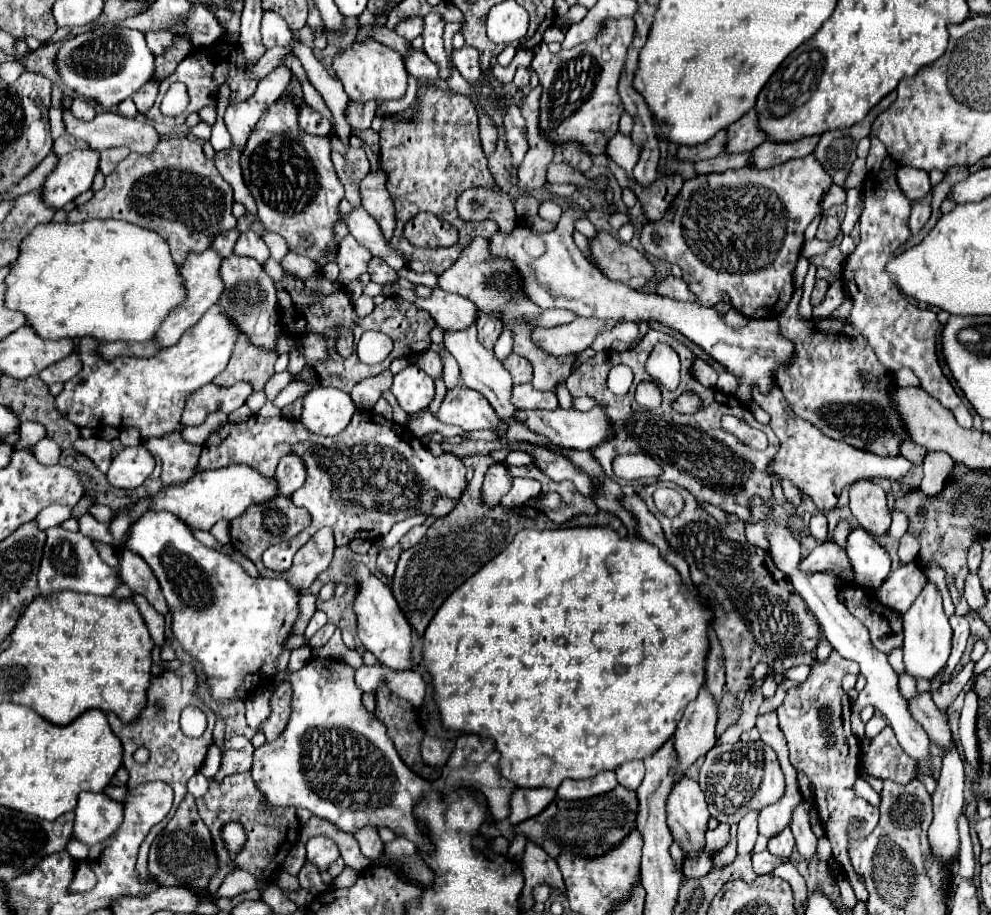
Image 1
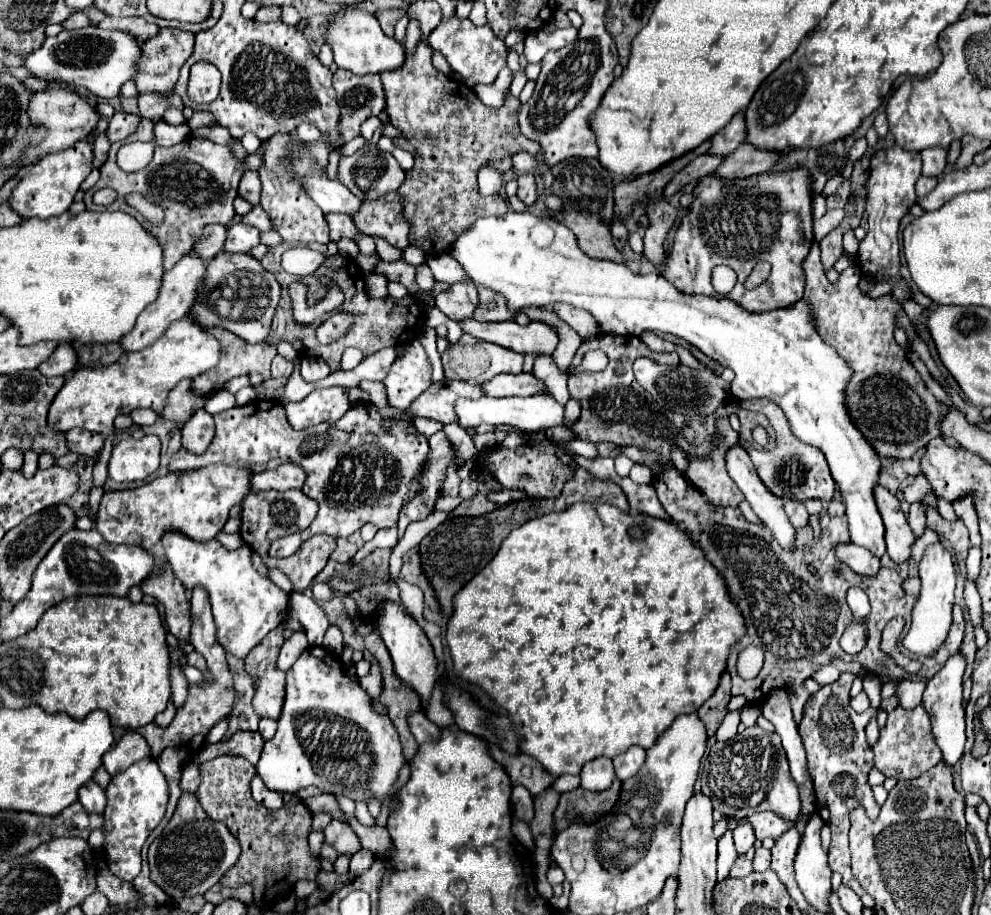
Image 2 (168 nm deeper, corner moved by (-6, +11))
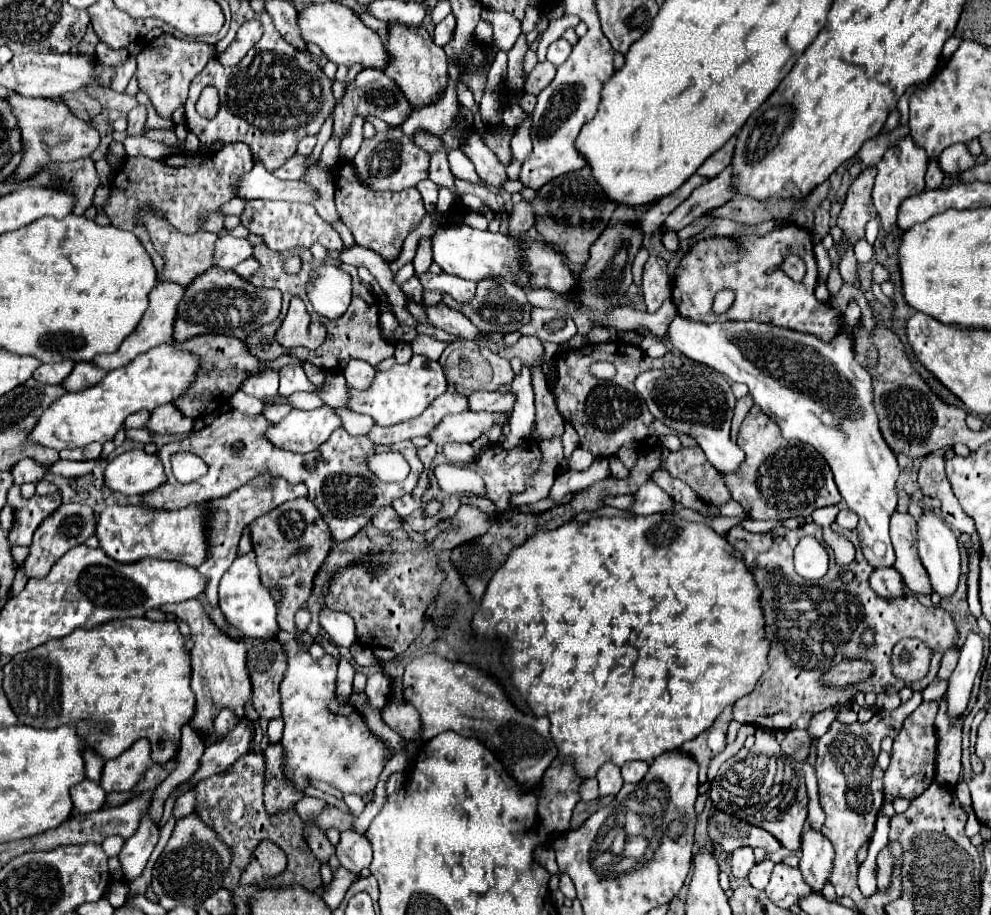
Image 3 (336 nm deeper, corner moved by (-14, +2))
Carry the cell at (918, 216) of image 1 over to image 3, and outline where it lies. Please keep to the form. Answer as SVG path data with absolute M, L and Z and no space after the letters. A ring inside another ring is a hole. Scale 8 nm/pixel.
M929 159L929 167L927 167L927 177L925 177L925 189L939 189L943 183L943 171L937 165L937 159Z

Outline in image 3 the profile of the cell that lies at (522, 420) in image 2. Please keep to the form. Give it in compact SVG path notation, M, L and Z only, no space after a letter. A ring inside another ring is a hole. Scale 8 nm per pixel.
M459 413L459 415L447 415L439 427L431 431L433 443L437 447L443 447L449 441L461 441L461 443L471 443L485 431L489 431L495 425L507 425L509 415L505 413Z

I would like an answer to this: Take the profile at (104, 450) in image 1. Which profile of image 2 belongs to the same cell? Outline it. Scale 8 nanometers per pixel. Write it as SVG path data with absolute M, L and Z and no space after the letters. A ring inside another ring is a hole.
M69 430L65 436L69 452L77 452L81 456L95 456L103 448L103 436L83 430Z

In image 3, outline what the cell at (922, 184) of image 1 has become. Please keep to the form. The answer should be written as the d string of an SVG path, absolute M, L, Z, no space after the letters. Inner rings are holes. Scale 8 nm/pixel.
M957 143L957 145L949 145L949 149L945 149L937 157L937 163L939 167L943 167L945 175L959 175L975 165L975 157L971 157L971 153L963 143Z

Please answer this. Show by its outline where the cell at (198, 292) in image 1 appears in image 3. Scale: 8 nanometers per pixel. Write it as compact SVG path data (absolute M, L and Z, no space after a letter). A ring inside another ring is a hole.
M159 281L157 287L155 287L155 289L151 291L151 295L149 295L149 309L147 309L147 313L143 315L143 319L141 319L141 323L137 325L137 329L121 343L121 347L119 347L115 353L95 357L93 363L95 363L97 367L103 367L103 369L111 371L111 369L117 369L117 367L123 367L123 365L131 363L137 355L147 353L151 347L157 347L157 345L161 345L161 343L171 341L171 339L173 339L173 327L175 327L175 313L177 313L179 301L183 299L185 289L187 289L187 287L183 287L183 285L173 285L173 283L169 283L169 281Z

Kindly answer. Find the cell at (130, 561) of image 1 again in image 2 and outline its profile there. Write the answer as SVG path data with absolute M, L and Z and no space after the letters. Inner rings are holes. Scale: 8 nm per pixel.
M167 566L167 572L163 572L163 576L155 576L155 580L147 580L147 584L141 584L141 590L165 606L165 620L167 620L169 632L175 638L189 642L191 624L193 624L191 604L185 596L183 584L179 584L171 568Z

